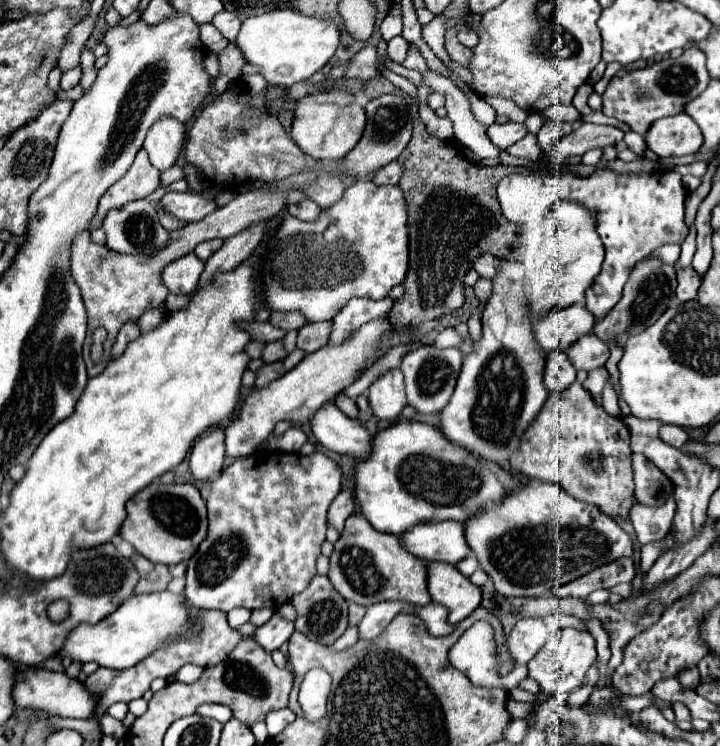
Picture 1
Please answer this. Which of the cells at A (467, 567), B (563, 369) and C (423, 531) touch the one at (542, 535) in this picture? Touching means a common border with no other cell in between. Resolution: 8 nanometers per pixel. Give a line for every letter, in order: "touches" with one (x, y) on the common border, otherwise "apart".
A: touches (476, 559)
B: apart
C: touches (465, 539)

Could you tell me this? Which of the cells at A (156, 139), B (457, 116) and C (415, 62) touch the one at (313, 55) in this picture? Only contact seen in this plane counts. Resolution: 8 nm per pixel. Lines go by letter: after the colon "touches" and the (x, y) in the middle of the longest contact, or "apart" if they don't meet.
A: apart
B: apart
C: apart

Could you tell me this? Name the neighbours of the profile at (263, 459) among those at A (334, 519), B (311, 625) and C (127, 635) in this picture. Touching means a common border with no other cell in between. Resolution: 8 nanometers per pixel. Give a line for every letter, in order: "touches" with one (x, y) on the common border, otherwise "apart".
A: touches (328, 508)
B: touches (303, 590)
C: touches (184, 599)

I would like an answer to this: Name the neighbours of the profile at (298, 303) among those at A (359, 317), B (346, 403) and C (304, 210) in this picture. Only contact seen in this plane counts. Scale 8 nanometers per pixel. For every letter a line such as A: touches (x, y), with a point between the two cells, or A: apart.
A: touches (358, 297)
B: apart
C: touches (304, 220)

